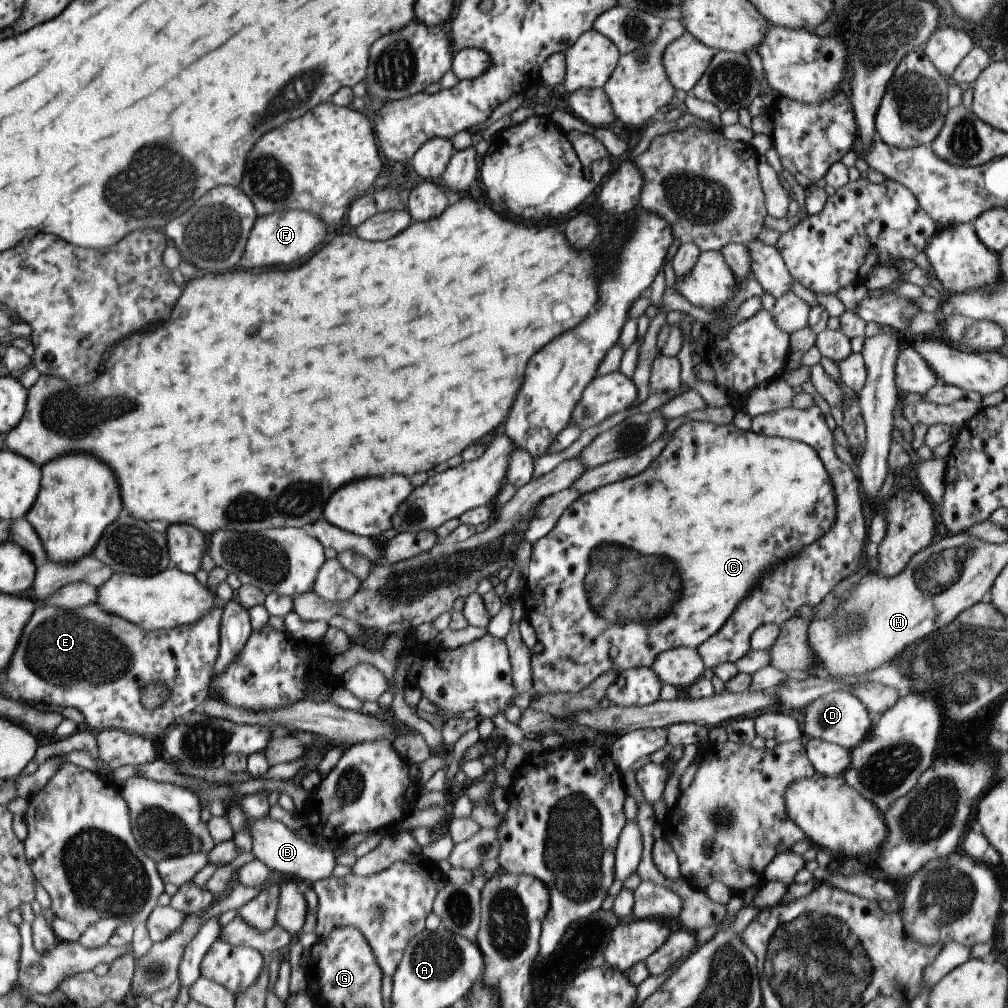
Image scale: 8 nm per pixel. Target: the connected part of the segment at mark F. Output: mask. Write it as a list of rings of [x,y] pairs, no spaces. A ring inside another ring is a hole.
[[[310,210],[272,212],[260,216],[251,228],[240,266],[244,270],[250,270],[254,266],[264,266],[264,268],[290,266],[300,258],[308,256],[322,242],[326,232],[330,232],[328,226],[322,222],[322,218],[318,220],[316,214],[312,214]]]

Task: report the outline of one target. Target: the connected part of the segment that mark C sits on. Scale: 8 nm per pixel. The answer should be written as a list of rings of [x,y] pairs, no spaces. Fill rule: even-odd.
[[[686,420],[666,440],[662,454],[654,460],[651,466],[636,476],[607,484],[602,488],[580,495],[580,498],[576,498],[570,506],[564,509],[554,528],[532,547],[528,577],[522,599],[526,607],[525,618],[534,628],[538,644],[543,646],[543,651],[540,654],[531,656],[532,691],[543,695],[557,692],[576,694],[595,684],[599,676],[610,672],[610,670],[619,673],[633,668],[650,668],[655,658],[665,650],[678,647],[697,649],[700,644],[724,626],[726,620],[736,610],[736,606],[758,586],[760,578],[764,578],[768,572],[772,572],[784,560],[794,558],[808,544],[822,538],[834,524],[834,518],[836,518],[836,496],[834,496],[834,486],[830,480],[830,474],[826,472],[824,463],[820,460],[816,450],[810,448],[805,442],[784,437],[762,436],[752,430],[738,429],[733,422],[727,425],[715,425],[711,421]],[[642,554],[670,556],[672,560],[678,560],[678,564],[684,568],[682,580],[680,580],[680,574],[678,574],[676,564],[672,560],[658,558],[658,556],[642,556]],[[630,590],[638,592],[638,596],[640,596],[640,600],[644,600],[644,604],[638,604],[638,602],[634,604]]]

